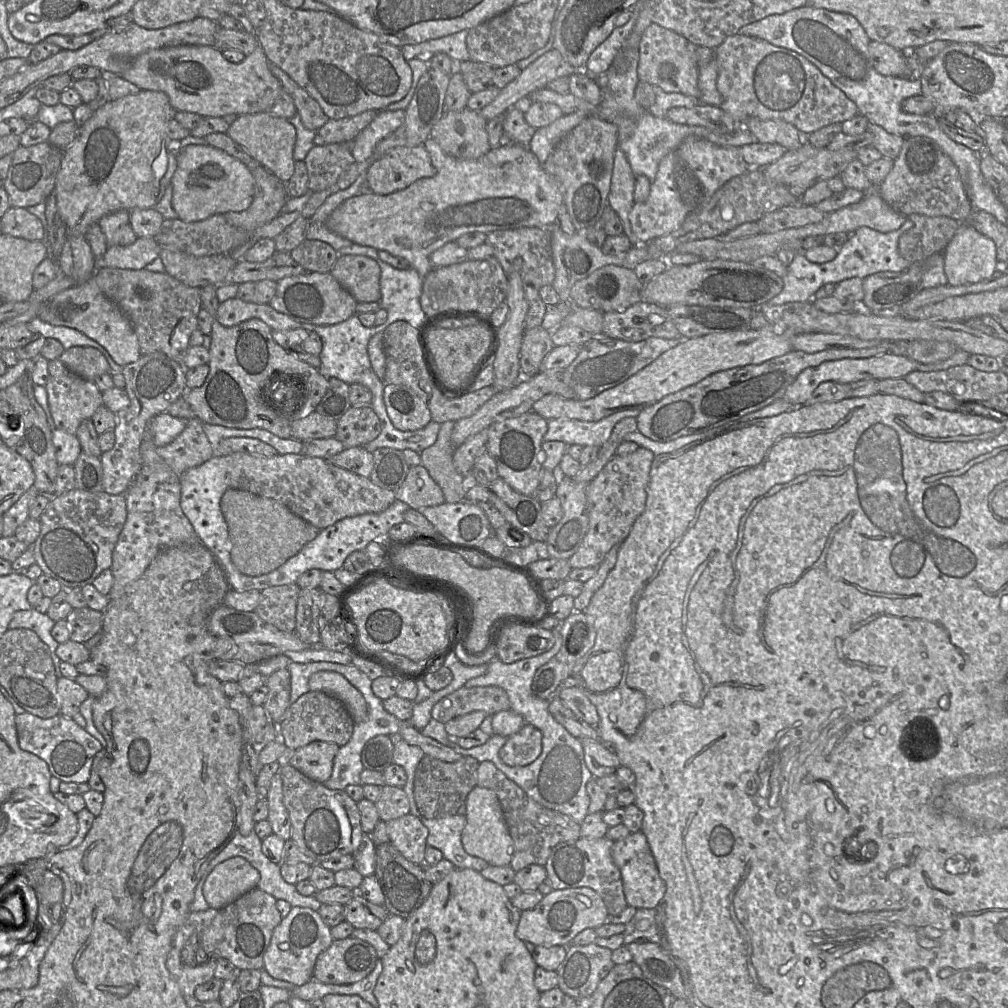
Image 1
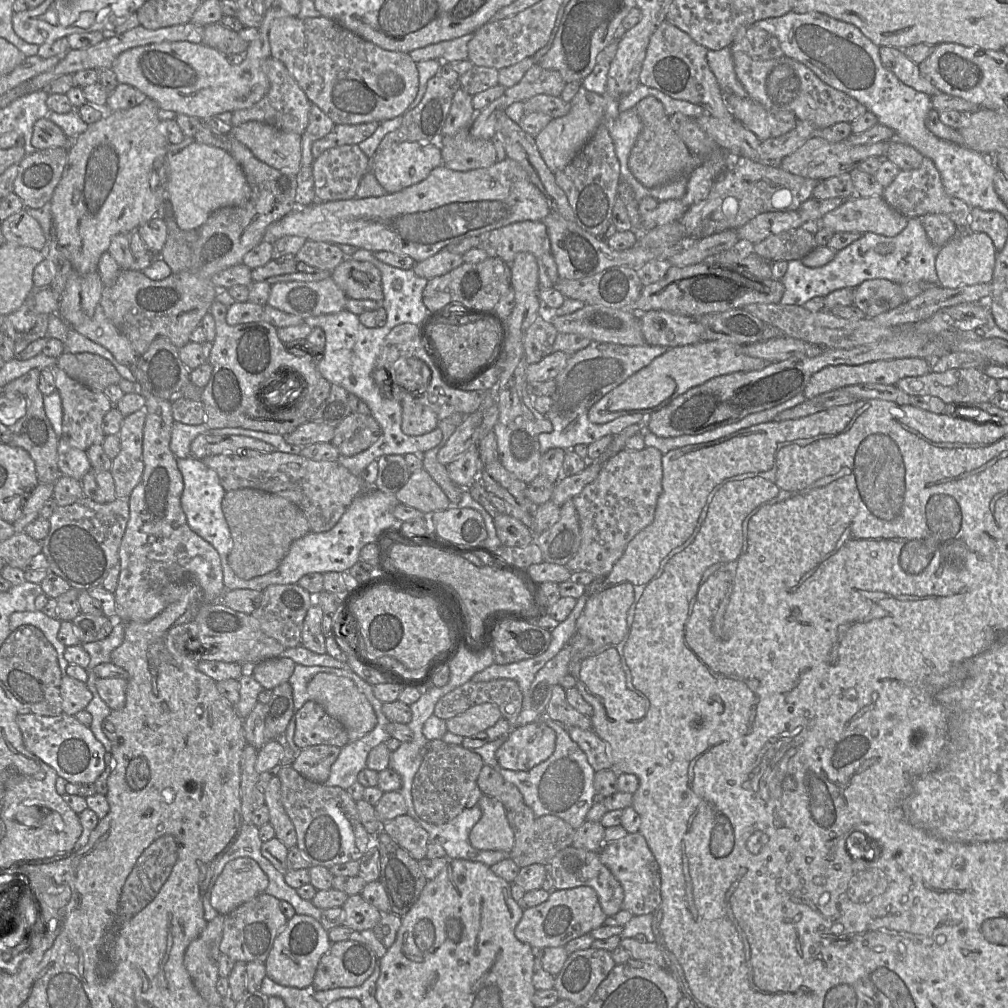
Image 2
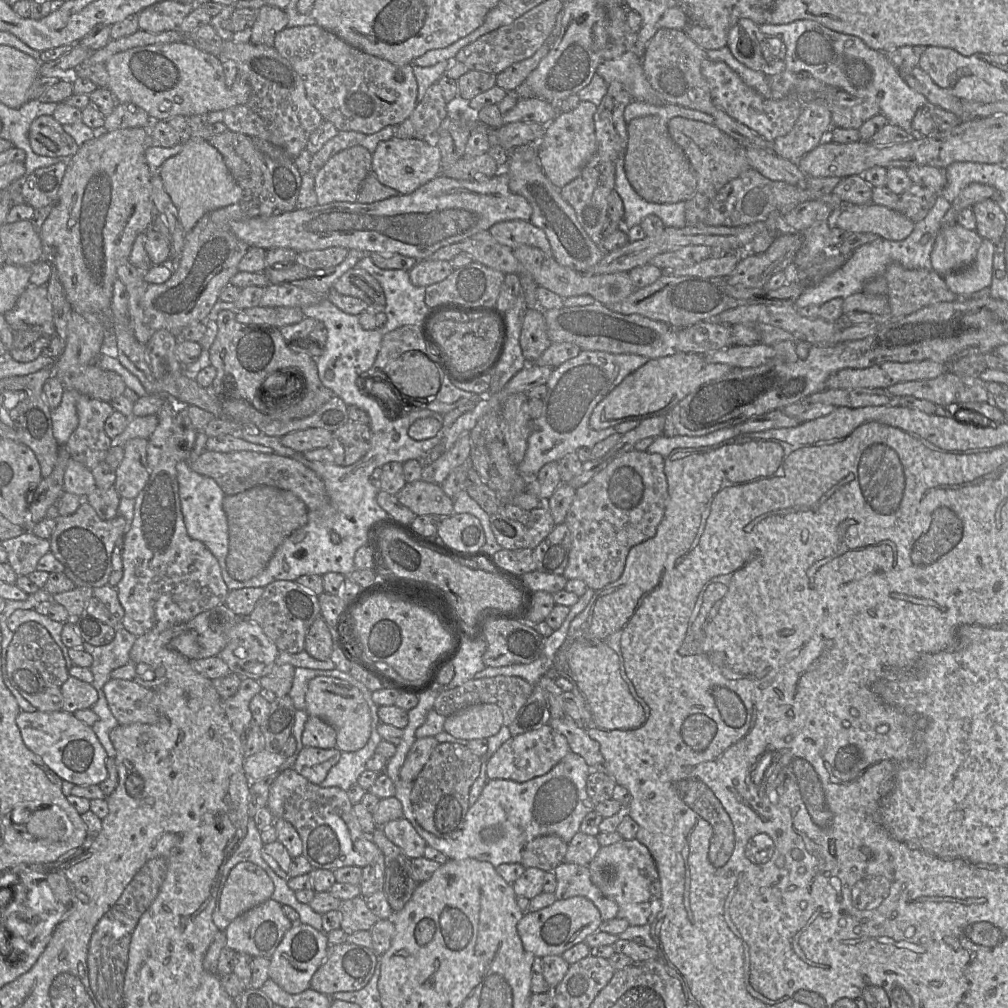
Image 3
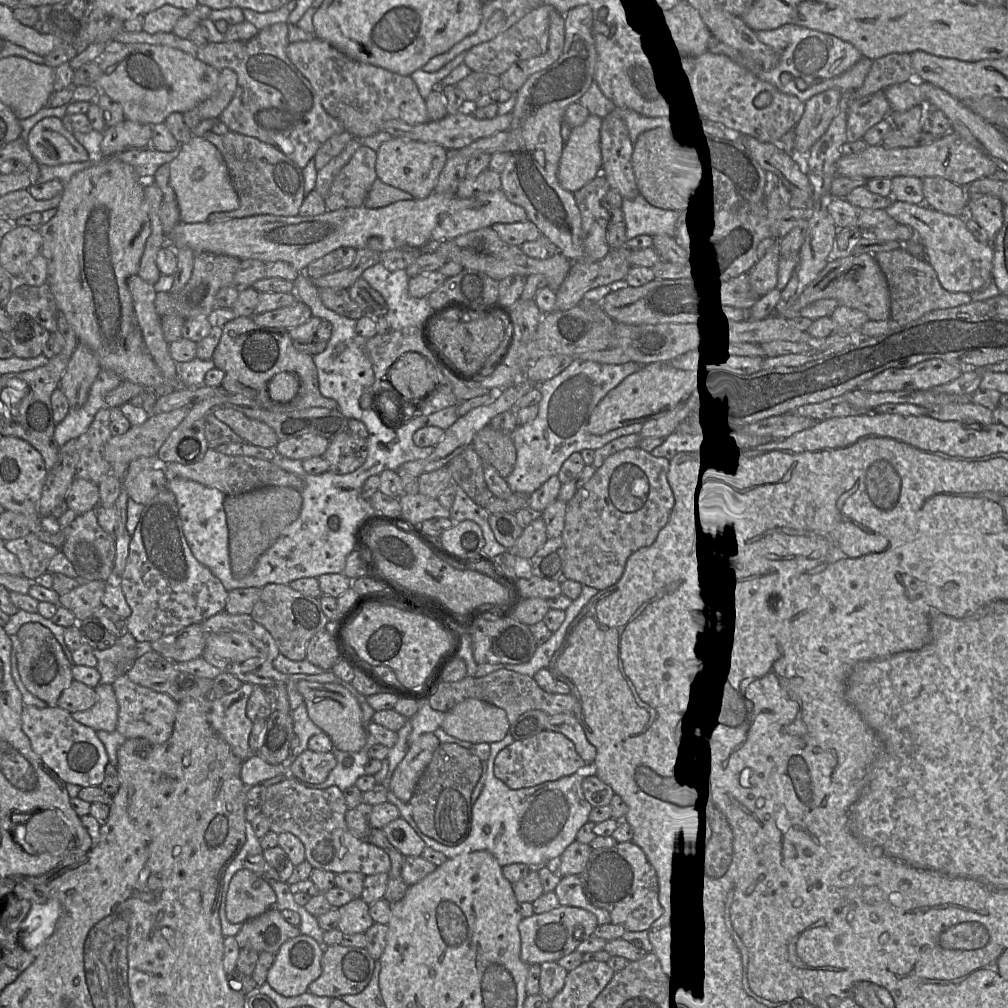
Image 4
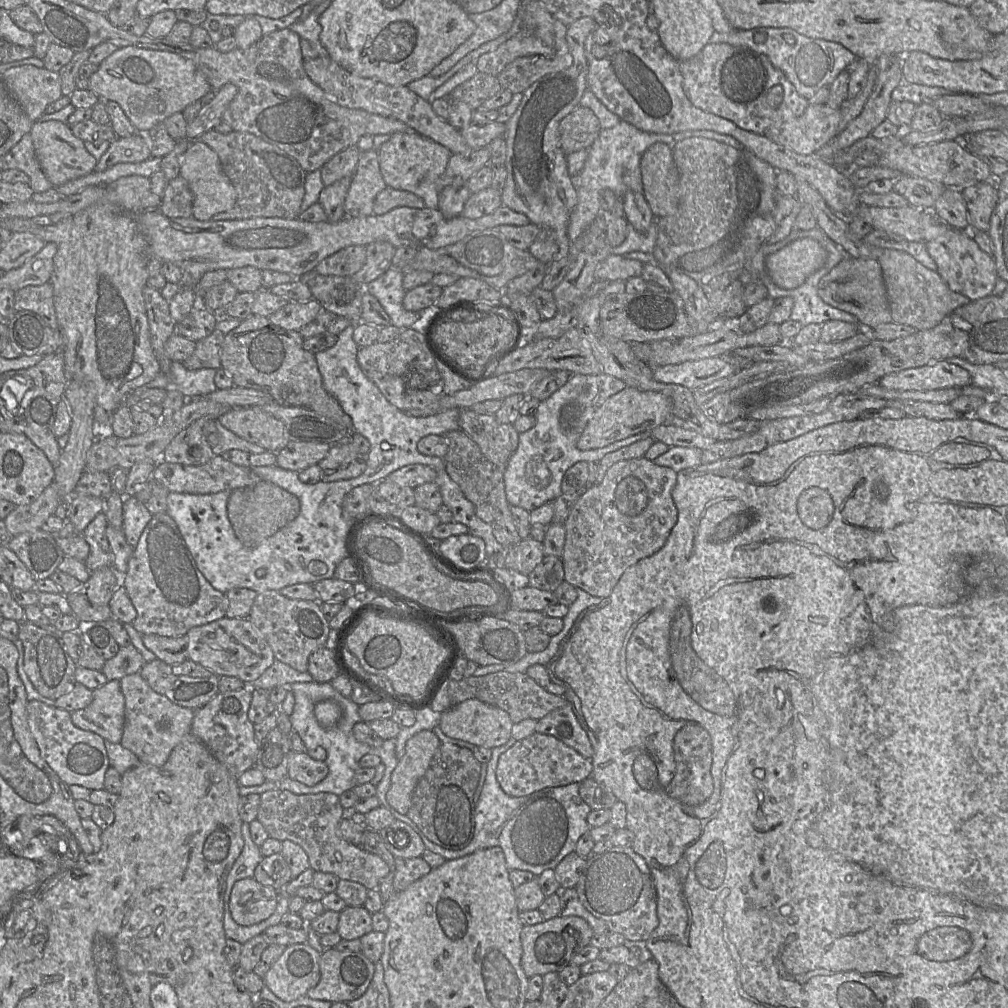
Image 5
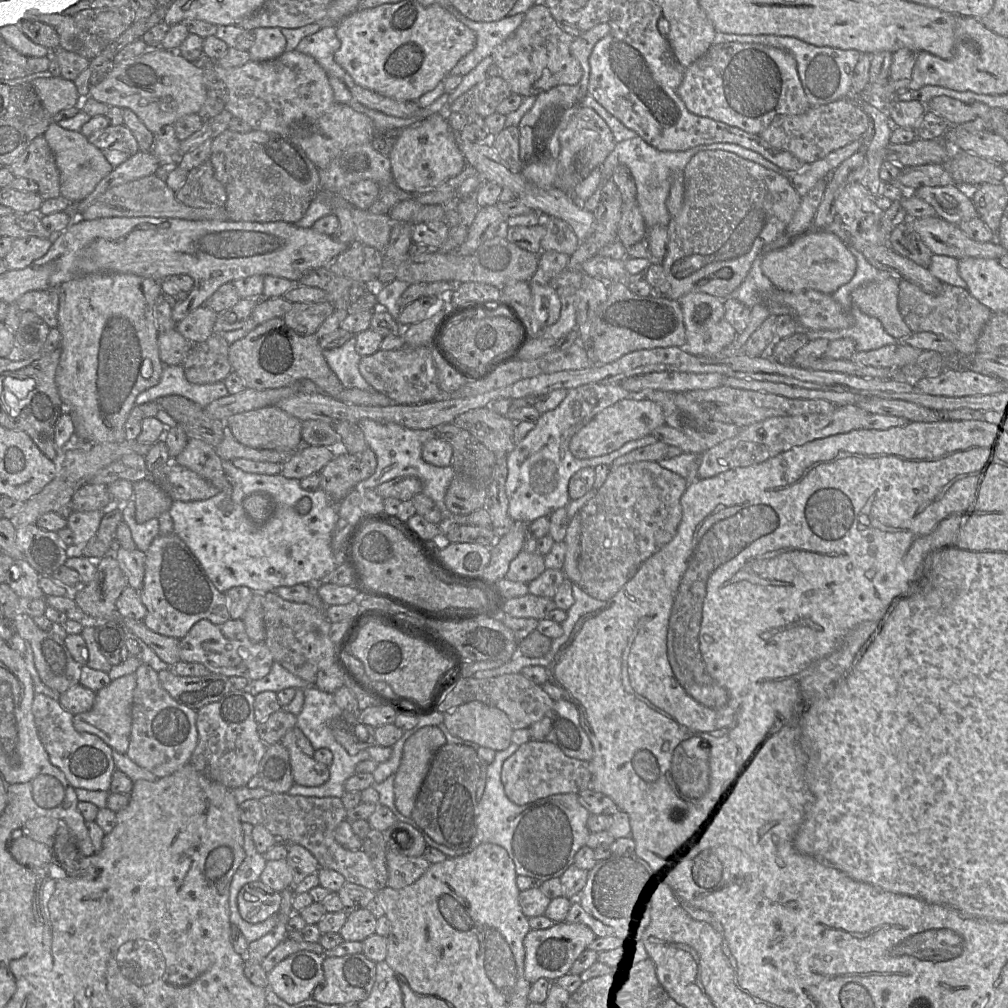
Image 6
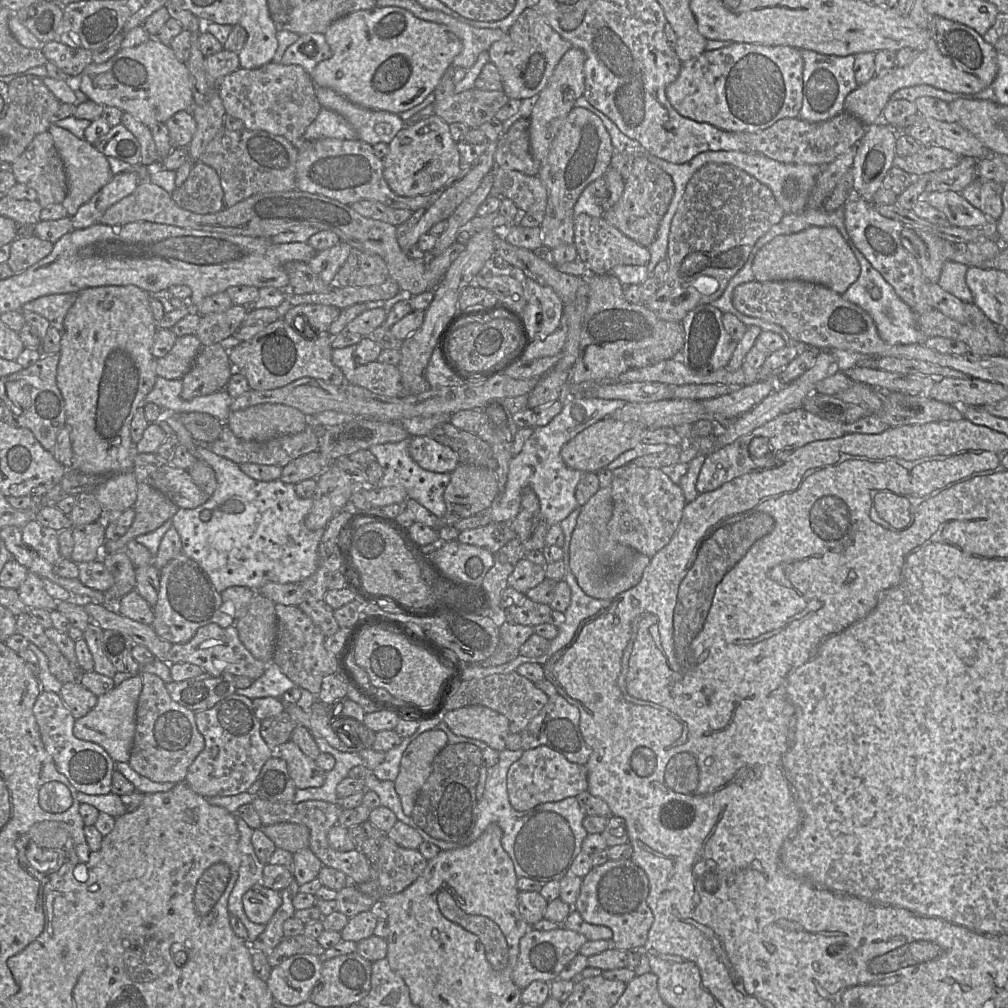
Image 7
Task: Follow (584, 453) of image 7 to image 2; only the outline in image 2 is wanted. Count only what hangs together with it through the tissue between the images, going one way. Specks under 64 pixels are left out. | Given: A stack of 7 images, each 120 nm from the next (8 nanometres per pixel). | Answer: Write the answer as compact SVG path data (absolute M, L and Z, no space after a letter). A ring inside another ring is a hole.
M705 340L669 348L648 366L636 372L596 402L588 411L588 419L594 424L605 424L622 416L636 414L649 416L667 406L690 388L711 378L738 371L758 370L771 363L746 355L742 352L742 346L718 340Z

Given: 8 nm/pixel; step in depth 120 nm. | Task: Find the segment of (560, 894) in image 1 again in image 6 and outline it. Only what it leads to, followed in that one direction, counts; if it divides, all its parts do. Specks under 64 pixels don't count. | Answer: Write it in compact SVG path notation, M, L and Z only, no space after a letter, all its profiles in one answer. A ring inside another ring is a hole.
M554 923L547 929L530 929L524 937L525 948L524 976L530 984L539 978L555 982L559 977L569 974L569 970L579 955L596 938L592 930L583 923Z

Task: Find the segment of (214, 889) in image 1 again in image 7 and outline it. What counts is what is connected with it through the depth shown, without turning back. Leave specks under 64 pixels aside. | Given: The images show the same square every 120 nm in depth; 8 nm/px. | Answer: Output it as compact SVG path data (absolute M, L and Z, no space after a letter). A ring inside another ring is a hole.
M258 883L242 898L243 909L248 919L255 924L266 925L282 904L280 892Z

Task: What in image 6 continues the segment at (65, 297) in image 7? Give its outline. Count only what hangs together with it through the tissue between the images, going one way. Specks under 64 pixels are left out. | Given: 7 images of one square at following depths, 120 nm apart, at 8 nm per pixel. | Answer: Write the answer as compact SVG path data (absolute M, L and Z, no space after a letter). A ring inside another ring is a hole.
M60 287L30 291L22 295L16 306L22 312L31 311L42 318L50 328L58 326Z

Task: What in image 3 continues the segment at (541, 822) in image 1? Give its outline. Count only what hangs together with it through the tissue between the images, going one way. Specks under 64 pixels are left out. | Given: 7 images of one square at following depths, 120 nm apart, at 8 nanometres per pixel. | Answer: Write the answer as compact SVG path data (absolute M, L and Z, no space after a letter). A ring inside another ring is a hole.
M557 835L539 836L528 842L521 852L521 864L527 868L539 868L545 872L564 862L568 844Z

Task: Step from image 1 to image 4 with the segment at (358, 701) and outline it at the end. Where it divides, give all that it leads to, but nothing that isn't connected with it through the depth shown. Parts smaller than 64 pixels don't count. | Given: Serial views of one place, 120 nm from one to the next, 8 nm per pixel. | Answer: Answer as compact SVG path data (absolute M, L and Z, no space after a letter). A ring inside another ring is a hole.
M299 680L296 688L303 697L311 721L326 733L337 750L359 752L367 740L367 731L362 725L362 710L356 697L344 686L334 683Z

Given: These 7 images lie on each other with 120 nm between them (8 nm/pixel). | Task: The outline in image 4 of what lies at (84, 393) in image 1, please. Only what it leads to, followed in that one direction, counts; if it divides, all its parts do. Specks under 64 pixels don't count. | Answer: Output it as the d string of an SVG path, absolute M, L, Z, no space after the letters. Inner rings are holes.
M110 407L100 409L89 428L78 438L79 461L76 477L96 485L102 477L110 473L110 463L102 456L102 450L112 437L109 430Z

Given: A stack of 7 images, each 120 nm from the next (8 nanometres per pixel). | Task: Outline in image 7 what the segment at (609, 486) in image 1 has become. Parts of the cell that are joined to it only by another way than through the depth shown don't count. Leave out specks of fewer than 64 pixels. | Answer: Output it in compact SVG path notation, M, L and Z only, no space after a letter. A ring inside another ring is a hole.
M629 463L613 470L611 489L613 513L608 522L608 530L611 537L616 542L652 558L670 542L680 522L683 509L686 505L680 486L674 483L659 468L639 467L633 463Z

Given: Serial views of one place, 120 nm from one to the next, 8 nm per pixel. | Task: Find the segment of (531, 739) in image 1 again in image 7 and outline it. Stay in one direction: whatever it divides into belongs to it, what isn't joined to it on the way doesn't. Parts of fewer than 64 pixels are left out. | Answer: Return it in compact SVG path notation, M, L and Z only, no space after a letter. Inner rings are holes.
M544 745L525 750L507 772L509 801L517 811L526 811L543 803L576 797L587 788L587 767L570 762L559 752Z

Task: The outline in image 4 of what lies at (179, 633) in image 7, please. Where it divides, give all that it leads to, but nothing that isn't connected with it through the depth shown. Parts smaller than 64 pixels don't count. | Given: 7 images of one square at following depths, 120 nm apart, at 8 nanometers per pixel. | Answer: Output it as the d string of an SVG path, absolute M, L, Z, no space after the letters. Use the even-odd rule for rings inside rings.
M167 487L163 488L154 498L152 498L148 503L143 506L143 510L139 517L135 531L130 539L129 553L126 559L125 568L120 576L115 577L115 580L118 581L118 584L120 585L125 596L126 602L131 609L130 616L125 619L127 633L131 634L137 641L137 643L140 645L149 645L150 643L158 640L159 638L176 633L191 624L201 624L206 619L224 611L228 594L220 580L215 577L207 567L197 561L197 559L191 552L183 534L182 522L179 517L175 496Z

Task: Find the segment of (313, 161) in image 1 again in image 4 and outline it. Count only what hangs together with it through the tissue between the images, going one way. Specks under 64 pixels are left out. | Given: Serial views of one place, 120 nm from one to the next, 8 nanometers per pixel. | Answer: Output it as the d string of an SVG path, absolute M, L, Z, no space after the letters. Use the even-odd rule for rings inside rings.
M360 146L350 161L334 178L329 194L324 198L328 211L364 206L367 194L377 179L377 151Z

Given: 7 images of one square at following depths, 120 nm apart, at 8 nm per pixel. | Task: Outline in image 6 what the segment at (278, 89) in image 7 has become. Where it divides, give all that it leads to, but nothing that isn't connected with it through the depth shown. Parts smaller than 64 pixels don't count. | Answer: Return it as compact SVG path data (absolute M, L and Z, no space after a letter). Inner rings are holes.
M293 50L284 51L279 56L264 61L249 60L245 64L237 67L222 67L216 62L213 62L213 64L216 76L222 81L226 89L225 110L230 112L233 115L233 118L242 120L248 126L250 131L262 131L280 136L286 142L295 147L299 153L303 153L317 169L322 169L328 166L331 161L346 148L369 143L376 135L376 129L373 125L373 122L366 115L359 113L351 107L341 104L335 100L333 89L328 81L328 75L325 73L325 70L322 69L321 66L315 61L315 59L309 55L303 54L297 50Z

